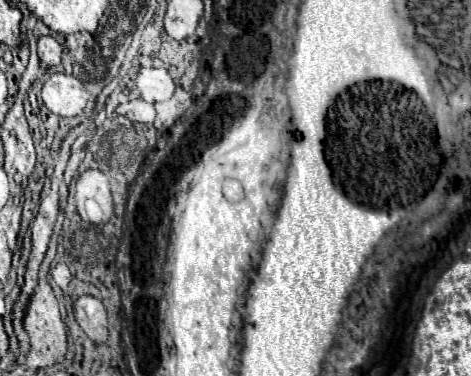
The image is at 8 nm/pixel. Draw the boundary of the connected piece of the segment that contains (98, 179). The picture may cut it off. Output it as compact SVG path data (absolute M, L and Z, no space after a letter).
M86 170L76 182L76 208L86 222L104 224L110 220L114 204L108 176L100 170Z

